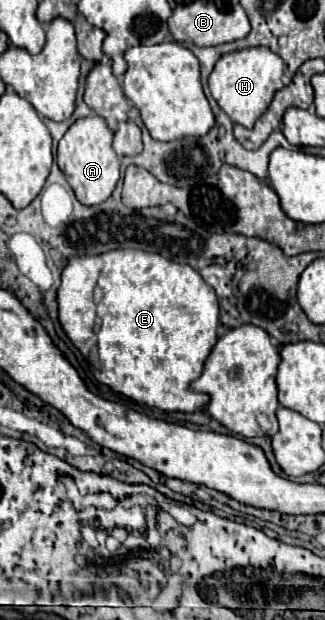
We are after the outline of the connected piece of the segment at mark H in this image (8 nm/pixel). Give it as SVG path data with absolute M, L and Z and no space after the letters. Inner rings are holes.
M245 48L239 52L223 54L211 76L209 76L209 90L219 108L235 122L245 128L251 128L255 120L267 112L267 106L273 100L273 94L284 87L283 60L273 54L269 48Z

